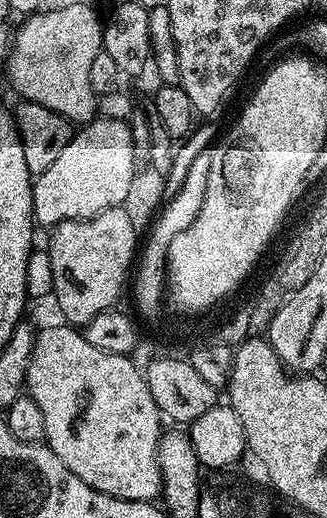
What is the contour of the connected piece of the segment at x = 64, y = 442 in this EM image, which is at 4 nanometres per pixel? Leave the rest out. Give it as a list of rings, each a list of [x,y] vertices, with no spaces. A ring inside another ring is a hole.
[[[72,326],[63,327],[41,327],[37,331],[30,366],[26,370],[26,395],[34,398],[38,410],[42,410],[48,448],[62,458],[70,474],[78,474],[86,486],[102,494],[123,500],[155,501],[164,491],[158,462],[162,417],[148,389],[145,373],[141,369],[139,372],[128,356],[106,354],[106,350],[90,346],[83,331]]]

